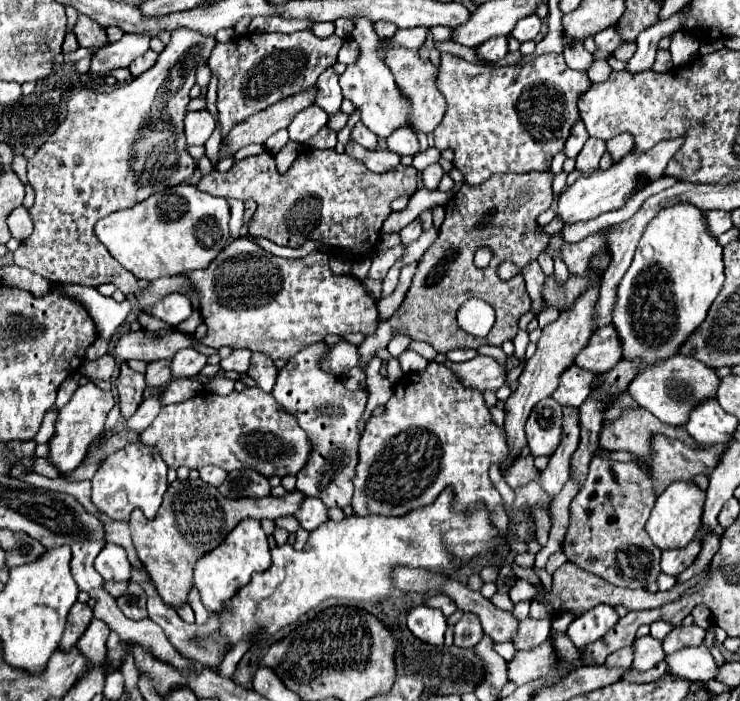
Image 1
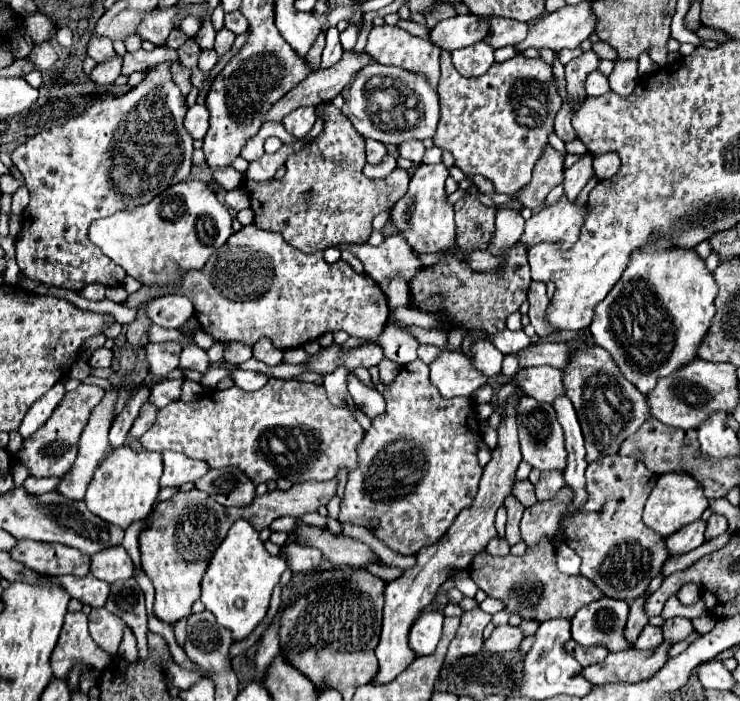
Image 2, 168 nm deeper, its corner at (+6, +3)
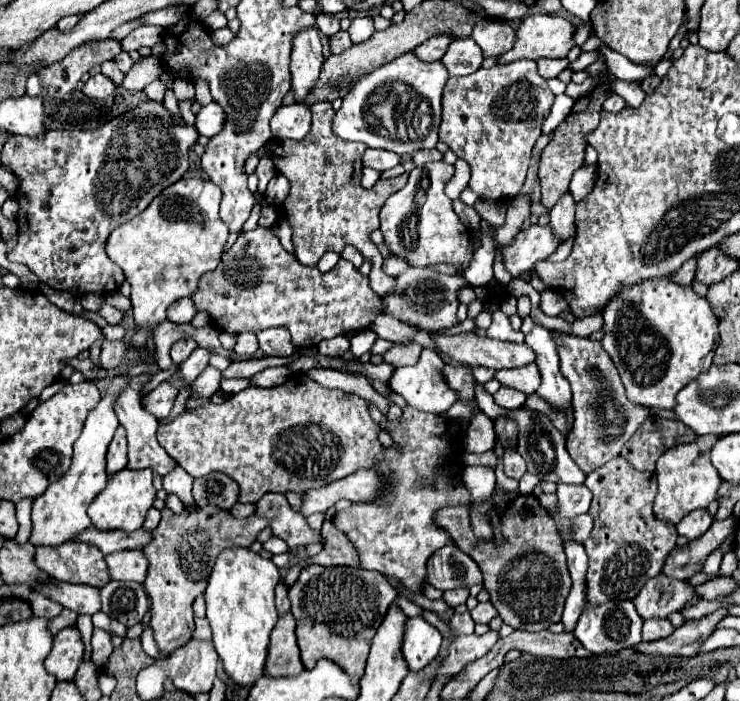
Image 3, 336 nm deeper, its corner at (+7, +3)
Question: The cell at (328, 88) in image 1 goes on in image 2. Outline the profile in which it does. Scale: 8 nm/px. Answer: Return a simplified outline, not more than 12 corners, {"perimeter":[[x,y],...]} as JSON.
{"perimeter":[[336,27],[326,31],[322,67],[332,67],[342,57],[340,33]]}

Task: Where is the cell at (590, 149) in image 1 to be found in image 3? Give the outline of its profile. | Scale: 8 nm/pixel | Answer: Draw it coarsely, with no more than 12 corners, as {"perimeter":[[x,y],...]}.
{"perimeter":[[563,193],[549,211],[553,233],[563,241],[575,229],[575,201]]}

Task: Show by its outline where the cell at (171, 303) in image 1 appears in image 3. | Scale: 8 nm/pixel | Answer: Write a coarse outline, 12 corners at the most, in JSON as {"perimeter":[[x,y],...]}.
{"perimeter":[[179,299],[167,309],[171,323],[189,323],[197,313],[193,301]]}

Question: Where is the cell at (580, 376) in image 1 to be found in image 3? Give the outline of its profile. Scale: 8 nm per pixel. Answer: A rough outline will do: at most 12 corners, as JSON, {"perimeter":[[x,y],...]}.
{"perimeter":[[535,363],[497,371],[505,387],[533,395],[541,383]]}

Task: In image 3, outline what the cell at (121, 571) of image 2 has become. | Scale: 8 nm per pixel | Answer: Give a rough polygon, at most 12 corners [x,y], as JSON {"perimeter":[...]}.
{"perimeter":[[117,551],[105,557],[109,577],[143,583],[143,551]]}

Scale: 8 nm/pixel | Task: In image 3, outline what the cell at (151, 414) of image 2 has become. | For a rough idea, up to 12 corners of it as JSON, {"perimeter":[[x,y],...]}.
{"perimeter":[[161,383],[145,395],[143,409],[157,421],[167,419],[177,387]]}

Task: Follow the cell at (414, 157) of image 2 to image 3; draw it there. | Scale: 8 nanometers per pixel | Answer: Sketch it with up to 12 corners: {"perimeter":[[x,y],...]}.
{"perimeter":[[419,149],[415,151],[413,163],[417,167],[429,161],[441,161],[441,155],[437,149]]}

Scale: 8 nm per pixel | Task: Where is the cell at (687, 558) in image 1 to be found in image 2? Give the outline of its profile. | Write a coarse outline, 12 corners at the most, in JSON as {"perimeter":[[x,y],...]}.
{"perimeter":[[702,519],[684,525],[666,539],[670,555],[700,547],[706,523]]}

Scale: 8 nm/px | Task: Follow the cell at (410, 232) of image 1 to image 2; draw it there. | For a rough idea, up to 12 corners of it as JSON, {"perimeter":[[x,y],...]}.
{"perimeter":[[400,235],[350,247],[378,283],[412,281],[424,267]]}

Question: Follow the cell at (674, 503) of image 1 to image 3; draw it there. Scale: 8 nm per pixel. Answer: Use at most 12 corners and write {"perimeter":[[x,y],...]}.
{"perimeter":[[697,437],[659,457],[657,519],[677,525],[715,499],[717,469]]}

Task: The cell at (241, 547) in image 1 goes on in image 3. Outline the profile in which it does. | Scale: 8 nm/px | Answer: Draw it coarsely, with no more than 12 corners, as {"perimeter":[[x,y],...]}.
{"perimeter":[[219,553],[203,593],[225,673],[263,677],[277,623],[271,559]]}

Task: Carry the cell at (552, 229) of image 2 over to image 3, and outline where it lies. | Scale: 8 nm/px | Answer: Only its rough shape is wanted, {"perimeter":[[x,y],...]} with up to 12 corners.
{"perimeter":[[531,225],[503,261],[513,277],[531,271],[561,245],[551,227]]}

